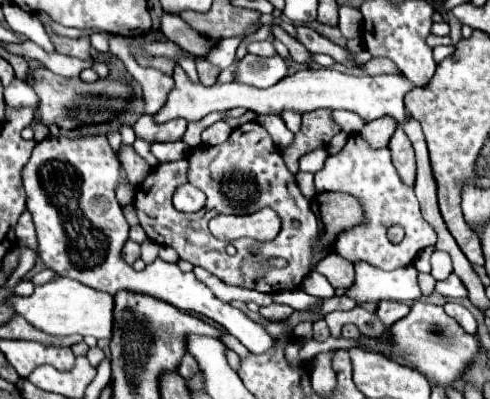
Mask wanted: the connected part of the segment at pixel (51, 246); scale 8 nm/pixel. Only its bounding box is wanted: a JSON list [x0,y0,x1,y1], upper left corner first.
[21,137,273,353]

